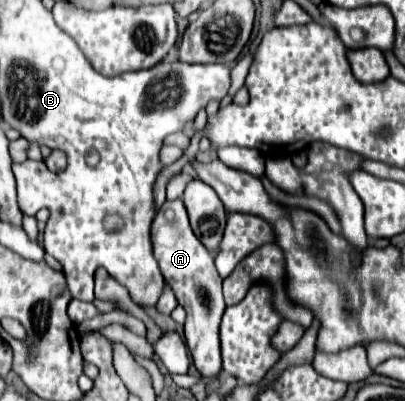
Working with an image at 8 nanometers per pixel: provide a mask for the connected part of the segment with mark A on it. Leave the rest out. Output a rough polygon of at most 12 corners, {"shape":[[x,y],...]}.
{"shape":[[166,201],[152,247],[186,309],[184,339],[198,373],[222,369],[226,309],[214,257],[184,203]]}

